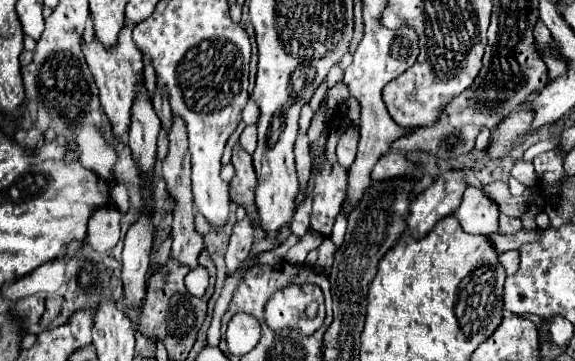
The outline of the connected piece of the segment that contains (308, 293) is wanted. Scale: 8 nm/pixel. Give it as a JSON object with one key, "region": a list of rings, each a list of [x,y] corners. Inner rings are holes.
{"region":[[[290,285],[276,291],[266,303],[266,323],[272,329],[298,329],[304,335],[312,335],[324,321],[324,297],[316,285]],[[308,303],[318,303],[318,317],[306,319],[304,309]]]}

